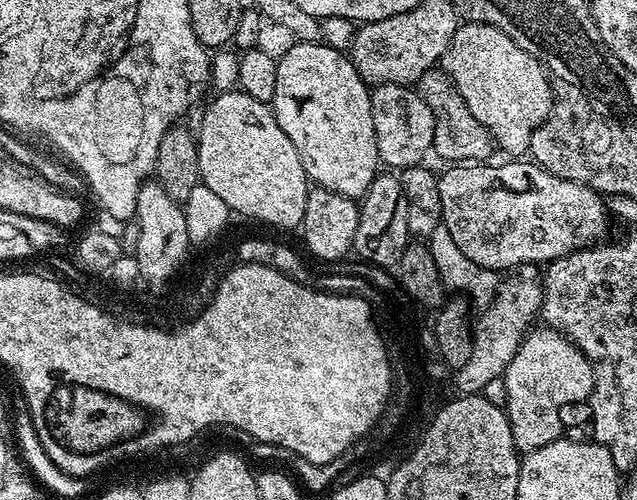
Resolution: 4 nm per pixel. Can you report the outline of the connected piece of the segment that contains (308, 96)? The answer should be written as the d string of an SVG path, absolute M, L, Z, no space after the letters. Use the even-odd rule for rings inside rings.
M296 42L285 56L277 59L278 86L274 90L271 109L276 113L278 126L286 130L286 138L294 142L294 150L302 158L309 181L315 187L325 188L334 194L363 198L368 187L375 182L382 161L374 138L372 94L365 77L341 49L326 43Z

